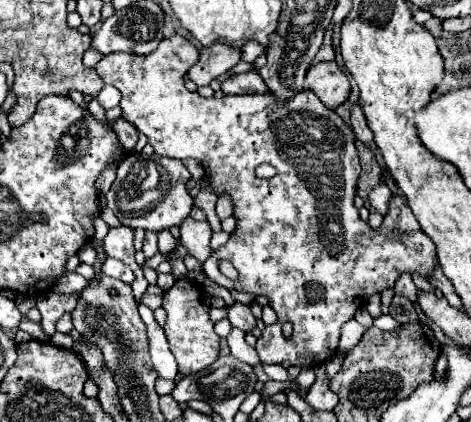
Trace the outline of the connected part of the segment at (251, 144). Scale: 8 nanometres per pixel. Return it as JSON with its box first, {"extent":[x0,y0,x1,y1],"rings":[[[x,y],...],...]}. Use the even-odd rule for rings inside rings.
{"extent":[96,35,438,369],"rings":[[[174,35],[172,39],[164,39],[150,55],[110,53],[102,57],[96,71],[104,83],[120,89],[122,117],[148,137],[148,143],[158,155],[176,159],[194,157],[206,171],[210,191],[230,197],[236,227],[226,245],[210,255],[202,269],[214,283],[226,289],[268,297],[278,321],[276,325],[264,327],[256,341],[260,363],[290,361],[290,365],[314,369],[336,353],[340,327],[354,317],[368,295],[392,289],[402,273],[420,273],[428,277],[438,263],[436,247],[428,235],[420,231],[420,225],[402,195],[390,198],[388,215],[382,222],[384,231],[370,229],[368,223],[358,217],[358,209],[354,207],[354,191],[360,175],[356,135],[352,127],[346,125],[336,111],[324,107],[310,89],[284,101],[276,99],[272,93],[204,99],[184,87],[186,71],[198,61],[198,55],[198,49],[188,39]],[[262,163],[274,165],[278,173],[272,179],[258,179],[256,167]],[[224,259],[238,269],[240,277],[236,281],[220,273],[218,265]],[[286,321],[292,321],[294,327],[290,337],[284,337],[282,333]]]}

